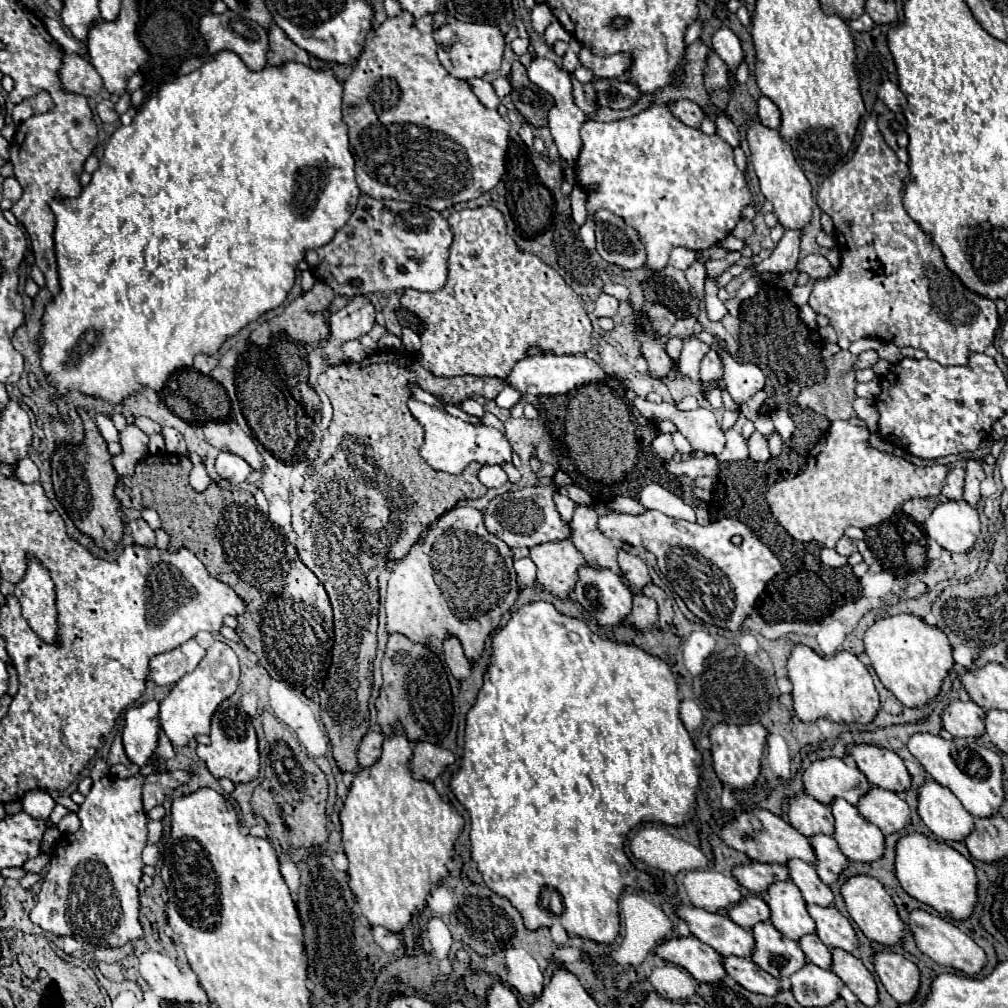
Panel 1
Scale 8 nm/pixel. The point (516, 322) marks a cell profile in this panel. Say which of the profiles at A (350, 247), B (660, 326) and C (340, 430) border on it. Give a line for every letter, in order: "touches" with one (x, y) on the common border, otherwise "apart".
A: touches (446, 267)
B: apart
C: touches (456, 375)

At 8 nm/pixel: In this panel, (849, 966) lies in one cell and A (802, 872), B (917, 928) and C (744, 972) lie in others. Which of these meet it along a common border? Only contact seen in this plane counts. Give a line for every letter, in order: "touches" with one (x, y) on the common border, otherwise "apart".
A: apart
B: apart
C: apart

